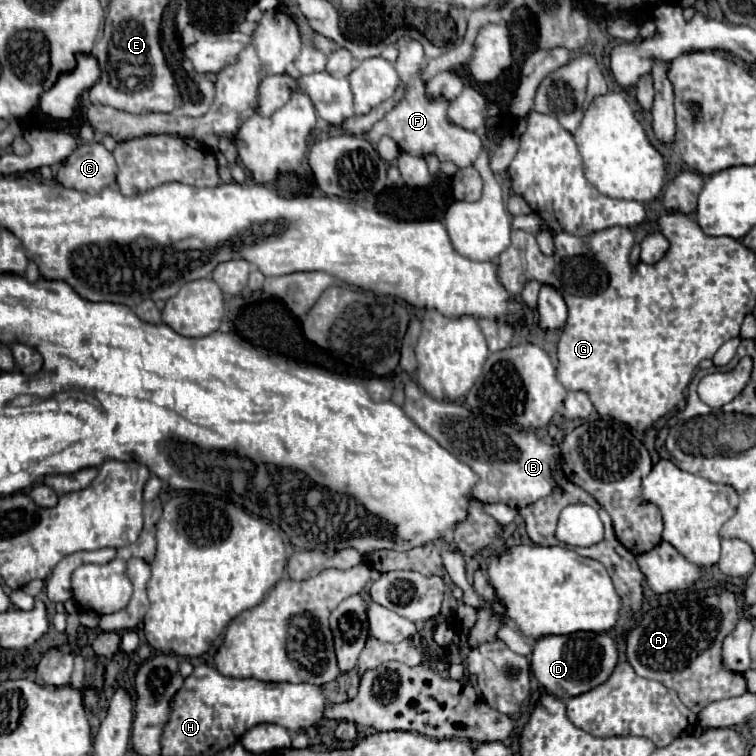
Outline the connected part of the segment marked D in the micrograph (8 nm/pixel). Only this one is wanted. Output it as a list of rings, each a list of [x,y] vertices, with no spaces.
[[[608,634],[586,636],[544,636],[536,640],[532,652],[532,672],[538,682],[558,696],[562,702],[568,702],[574,696],[590,692],[598,684],[604,684],[618,664],[618,644]]]

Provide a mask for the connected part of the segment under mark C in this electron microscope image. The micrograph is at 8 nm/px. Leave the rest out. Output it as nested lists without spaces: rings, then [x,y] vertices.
[[[92,142],[78,146],[78,150],[68,156],[58,170],[56,180],[66,188],[96,194],[104,186],[116,184],[116,172],[118,166],[114,156],[100,142]]]

